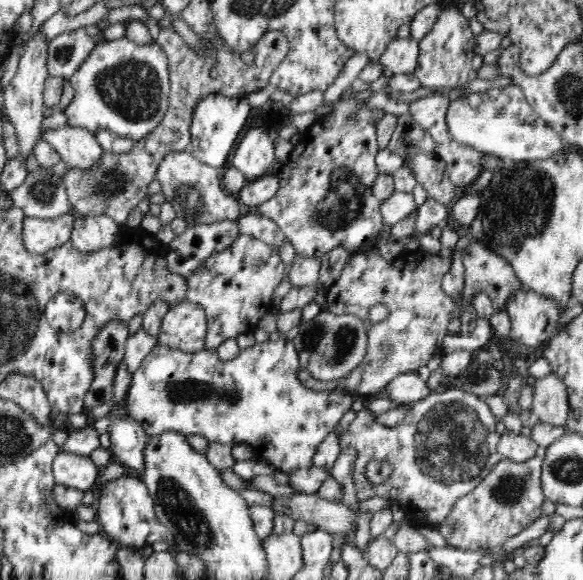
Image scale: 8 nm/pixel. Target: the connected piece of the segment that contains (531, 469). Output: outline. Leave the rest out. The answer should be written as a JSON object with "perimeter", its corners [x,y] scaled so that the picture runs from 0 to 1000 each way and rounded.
{"perimeter":[[[931,774],[918,788],[897,798],[859,790],[842,809],[832,826],[794,857],[772,872],[770,886],[756,897],[750,910],[767,929],[768,941],[784,947],[859,945],[870,929],[894,919],[921,891],[928,891],[928,871],[935,864],[930,848],[928,795]]]}

